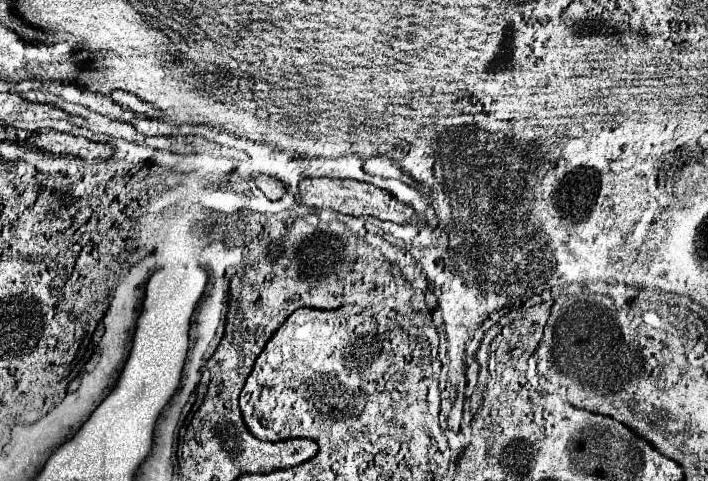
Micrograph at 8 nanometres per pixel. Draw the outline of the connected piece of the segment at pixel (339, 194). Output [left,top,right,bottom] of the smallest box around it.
[295,178,415,222]

